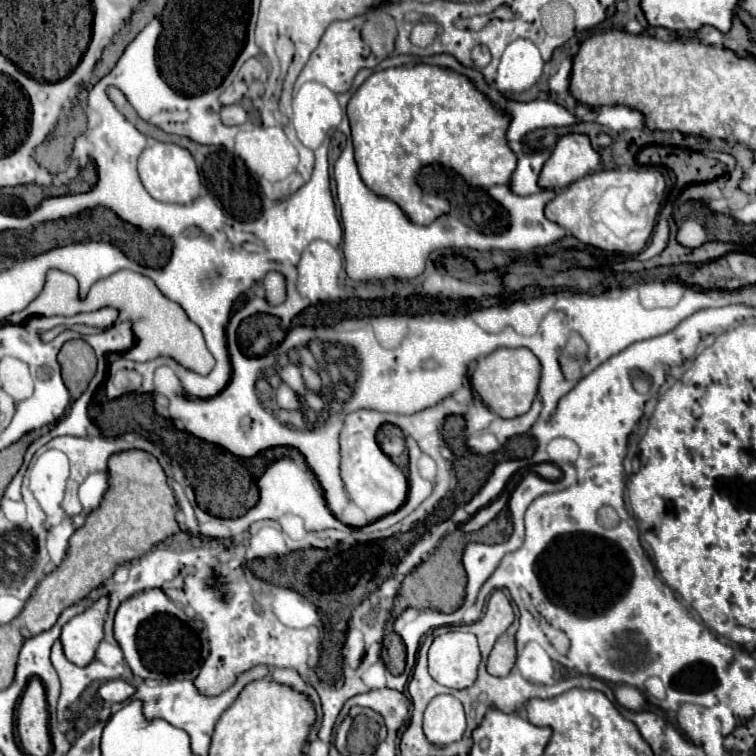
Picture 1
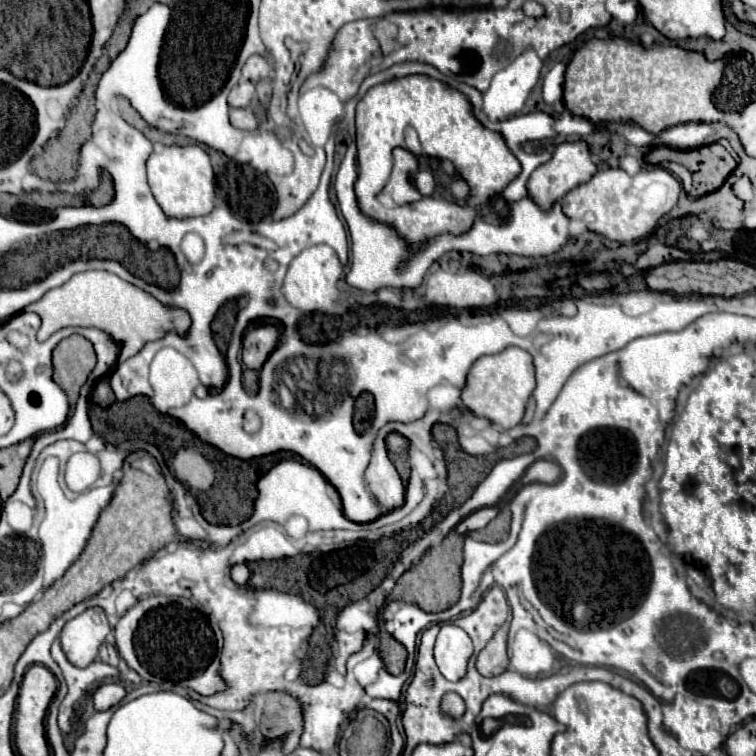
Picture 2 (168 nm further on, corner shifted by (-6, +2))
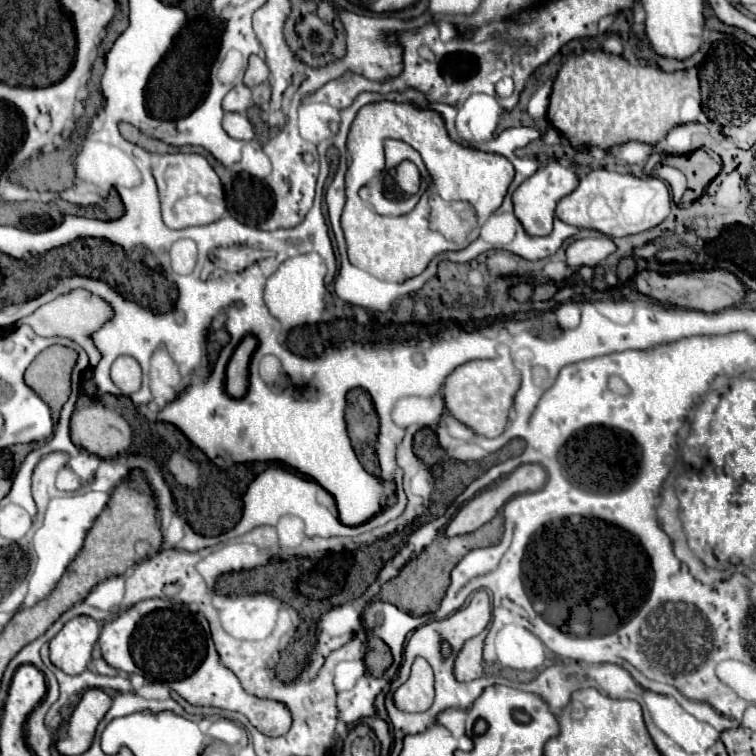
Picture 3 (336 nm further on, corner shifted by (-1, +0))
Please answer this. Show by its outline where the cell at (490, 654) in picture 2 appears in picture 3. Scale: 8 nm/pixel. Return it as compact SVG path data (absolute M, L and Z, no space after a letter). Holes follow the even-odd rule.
M487 630L477 638L471 638L455 660L455 676L461 682L469 682L483 676L483 644L487 638Z

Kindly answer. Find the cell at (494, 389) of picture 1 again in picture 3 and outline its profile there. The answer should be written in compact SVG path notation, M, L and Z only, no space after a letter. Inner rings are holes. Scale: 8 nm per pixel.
M509 354L493 360L471 360L455 368L445 380L445 406L463 424L473 428L477 434L495 438L501 436L509 420L513 398L521 386L521 374L515 368Z

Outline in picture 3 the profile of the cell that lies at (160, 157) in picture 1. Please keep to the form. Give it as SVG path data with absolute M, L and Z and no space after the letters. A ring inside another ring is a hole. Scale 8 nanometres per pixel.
M163 154L153 166L153 178L159 188L163 222L173 230L215 222L225 212L221 180L201 154Z

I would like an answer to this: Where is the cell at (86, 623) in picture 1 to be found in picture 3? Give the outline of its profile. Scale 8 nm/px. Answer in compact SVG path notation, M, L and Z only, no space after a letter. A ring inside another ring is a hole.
M89 616L69 620L61 632L51 640L51 662L65 670L65 674L81 674L91 662L93 644L99 638L99 622Z

